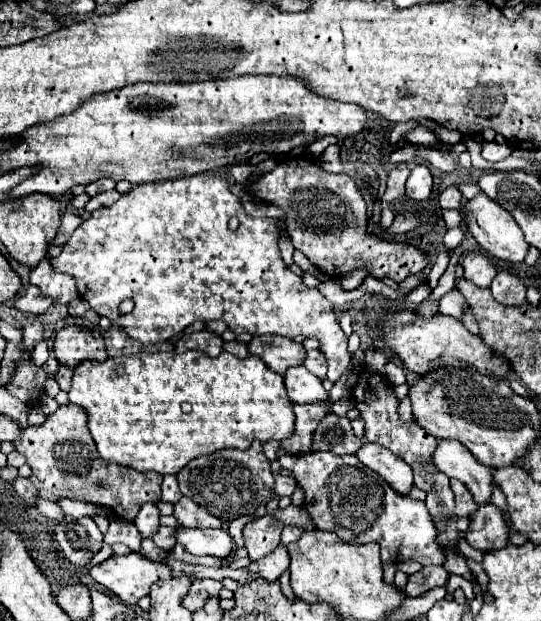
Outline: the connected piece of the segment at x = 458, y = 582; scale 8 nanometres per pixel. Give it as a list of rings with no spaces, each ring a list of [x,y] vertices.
[[[450,574],[446,589],[448,593],[451,593],[457,589],[462,589],[465,597],[470,601],[475,597],[472,583],[455,574]]]

